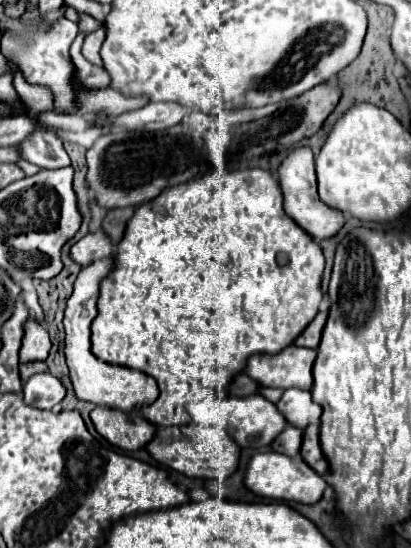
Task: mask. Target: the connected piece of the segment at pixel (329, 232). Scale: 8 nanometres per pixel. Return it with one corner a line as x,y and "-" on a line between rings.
296,148
288,154
288,158
280,164
280,188
284,194
284,210
292,216
292,220
306,230
316,242
332,238
340,232
344,226
344,214
340,210
334,210
326,206
316,192
316,172
314,172
314,154
310,148

